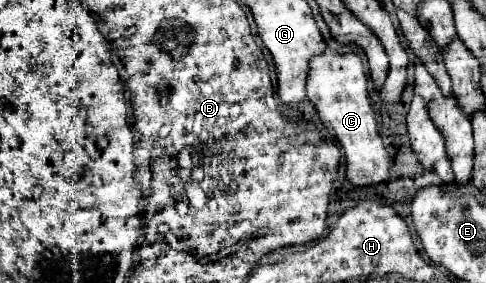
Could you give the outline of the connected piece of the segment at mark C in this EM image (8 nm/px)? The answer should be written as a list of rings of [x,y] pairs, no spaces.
[[[324,52],[310,60],[308,74],[308,100],[318,112],[320,122],[338,138],[346,156],[346,178],[354,188],[376,186],[390,178],[390,156],[378,136],[374,110],[368,98],[368,78],[362,70],[358,54]]]

